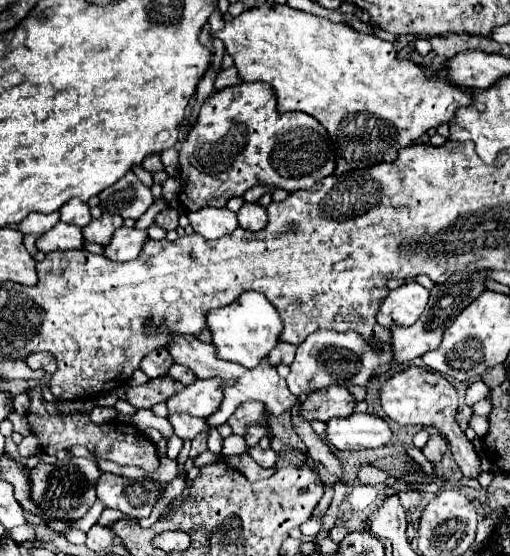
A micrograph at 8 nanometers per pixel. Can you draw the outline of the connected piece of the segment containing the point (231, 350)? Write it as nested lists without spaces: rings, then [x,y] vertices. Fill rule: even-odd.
[[[247,291],[237,301],[227,307],[219,307],[209,311],[207,327],[211,331],[211,343],[217,349],[217,357],[225,361],[235,361],[245,367],[255,367],[269,351],[277,345],[279,335],[283,331],[281,317],[277,309],[267,301],[265,295]]]

